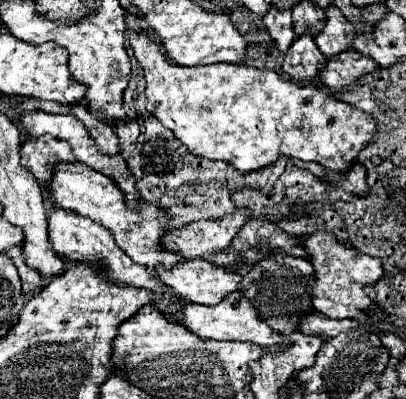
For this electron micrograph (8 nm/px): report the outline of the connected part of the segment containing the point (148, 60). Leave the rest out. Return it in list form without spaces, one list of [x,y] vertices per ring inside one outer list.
[[[147,31],[135,33],[131,39],[131,47],[139,65],[143,67],[143,75],[147,81],[147,111],[155,115],[161,125],[171,129],[175,137],[193,153],[205,159],[223,159],[233,163],[239,171],[253,171],[267,167],[277,161],[279,155],[297,157],[301,161],[315,161],[331,171],[345,171],[353,165],[357,153],[371,141],[375,135],[375,119],[351,107],[349,103],[337,101],[315,87],[299,87],[293,81],[285,81],[285,77],[277,71],[255,69],[249,65],[231,65],[231,63],[215,63],[215,65],[195,65],[183,67],[173,65],[171,59],[163,53],[163,47],[151,39]]]

